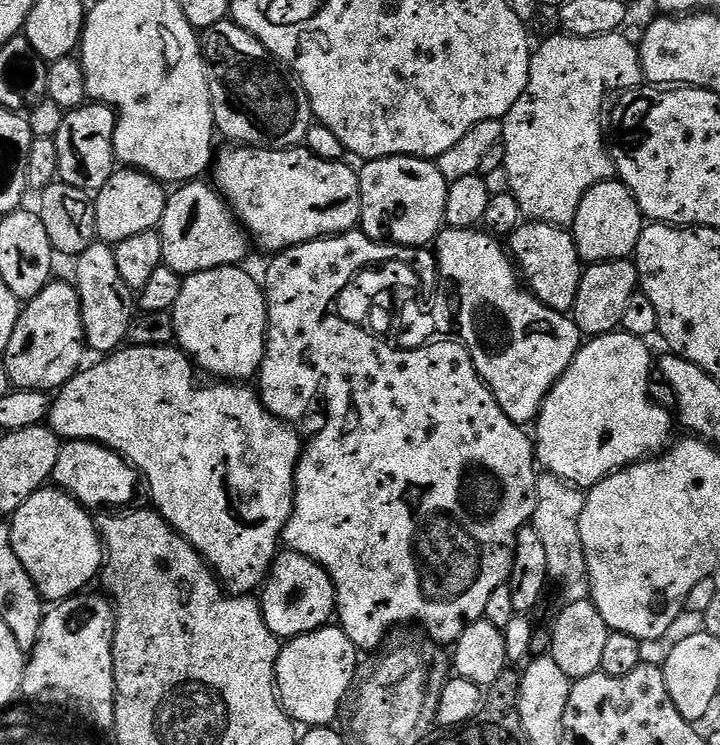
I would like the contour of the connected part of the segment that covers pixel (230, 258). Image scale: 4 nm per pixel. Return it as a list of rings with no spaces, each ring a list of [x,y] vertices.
[[[203,179],[181,184],[168,196],[160,219],[163,267],[174,270],[181,278],[202,270],[231,268],[243,265],[250,249],[250,237],[244,225],[236,219],[228,201]]]

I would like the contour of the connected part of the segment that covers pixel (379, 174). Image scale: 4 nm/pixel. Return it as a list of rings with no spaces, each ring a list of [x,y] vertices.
[[[391,156],[367,161],[359,169],[360,223],[359,231],[371,240],[383,240],[386,244],[401,244],[404,248],[422,248],[431,245],[445,227],[446,194],[450,183],[437,170],[431,160],[419,160],[417,156]]]

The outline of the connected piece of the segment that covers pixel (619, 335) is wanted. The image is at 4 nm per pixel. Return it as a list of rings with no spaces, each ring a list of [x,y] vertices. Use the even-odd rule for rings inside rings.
[[[617,330],[606,333],[604,336],[593,336],[587,342],[581,343],[580,349],[576,351],[576,356],[566,374],[562,374],[562,378],[553,386],[547,399],[544,400],[543,407],[540,408],[540,415],[534,421],[534,447],[536,450],[536,459],[539,467],[545,473],[558,476],[561,480],[567,480],[569,484],[581,489],[587,490],[595,486],[600,480],[606,479],[613,472],[619,472],[622,468],[627,468],[629,464],[639,464],[641,460],[647,460],[667,449],[673,443],[672,436],[672,420],[674,424],[674,416],[667,412],[664,408],[652,404],[652,400],[648,397],[648,375],[654,372],[654,356],[652,360],[652,352],[647,348],[645,341],[639,336],[632,336],[629,332]]]

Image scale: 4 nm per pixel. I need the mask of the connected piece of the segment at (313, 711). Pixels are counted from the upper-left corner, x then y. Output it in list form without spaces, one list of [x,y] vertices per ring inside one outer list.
[[[325,626],[310,634],[293,636],[281,647],[276,663],[276,690],[284,713],[297,725],[308,728],[326,728],[335,725],[336,715],[356,680],[356,655],[358,649],[354,642],[339,626]]]

